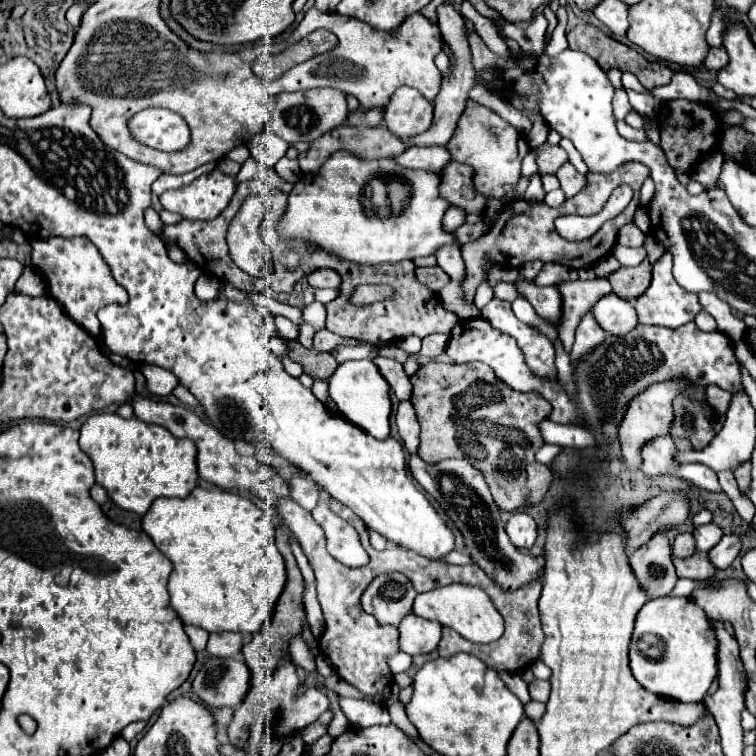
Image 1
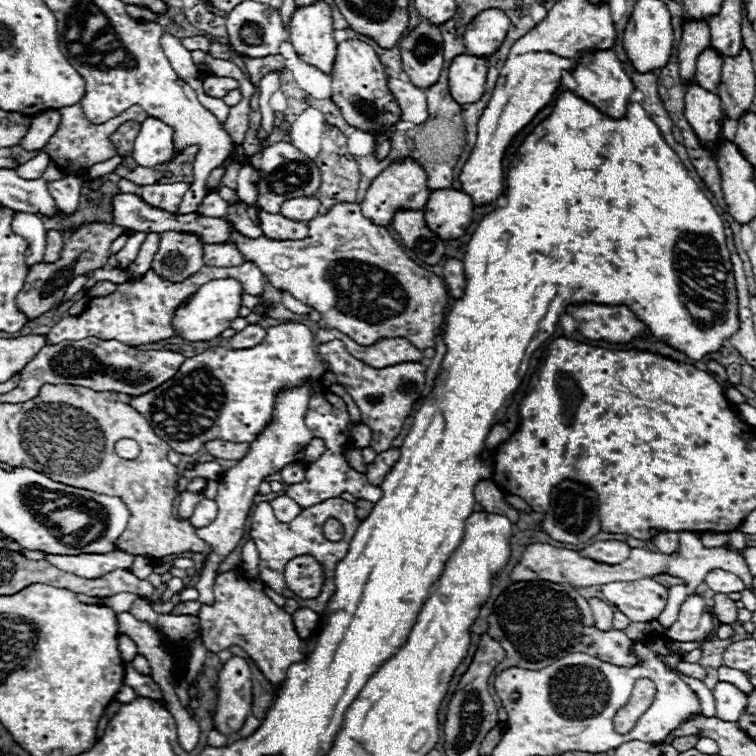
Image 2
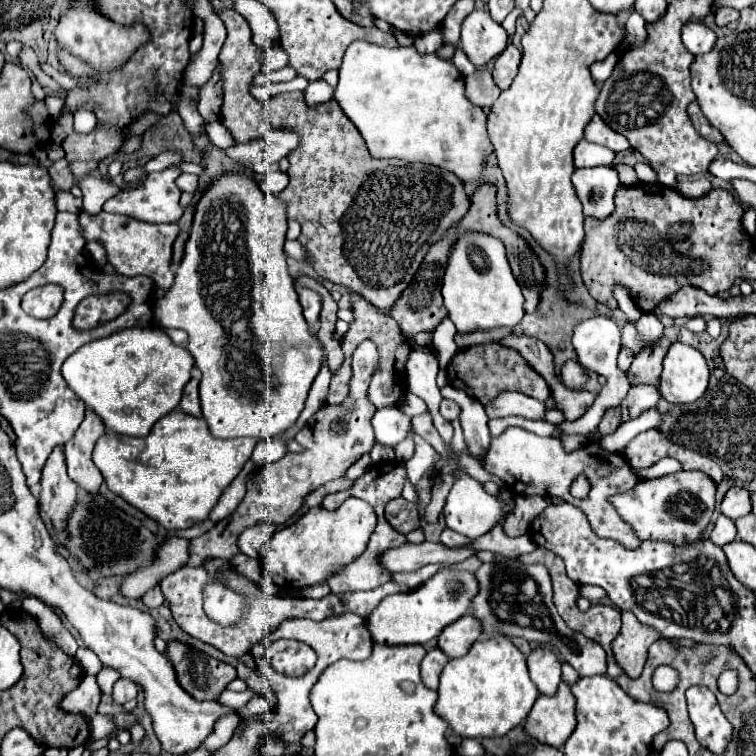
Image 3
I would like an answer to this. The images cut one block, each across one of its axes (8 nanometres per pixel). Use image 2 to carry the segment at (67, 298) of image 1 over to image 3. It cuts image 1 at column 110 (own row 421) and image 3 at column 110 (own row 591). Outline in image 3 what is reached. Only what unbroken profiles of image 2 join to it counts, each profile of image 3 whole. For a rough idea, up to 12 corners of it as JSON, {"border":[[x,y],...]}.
{"border":[[178,168],[120,188],[104,210],[150,224],[178,222]]}

